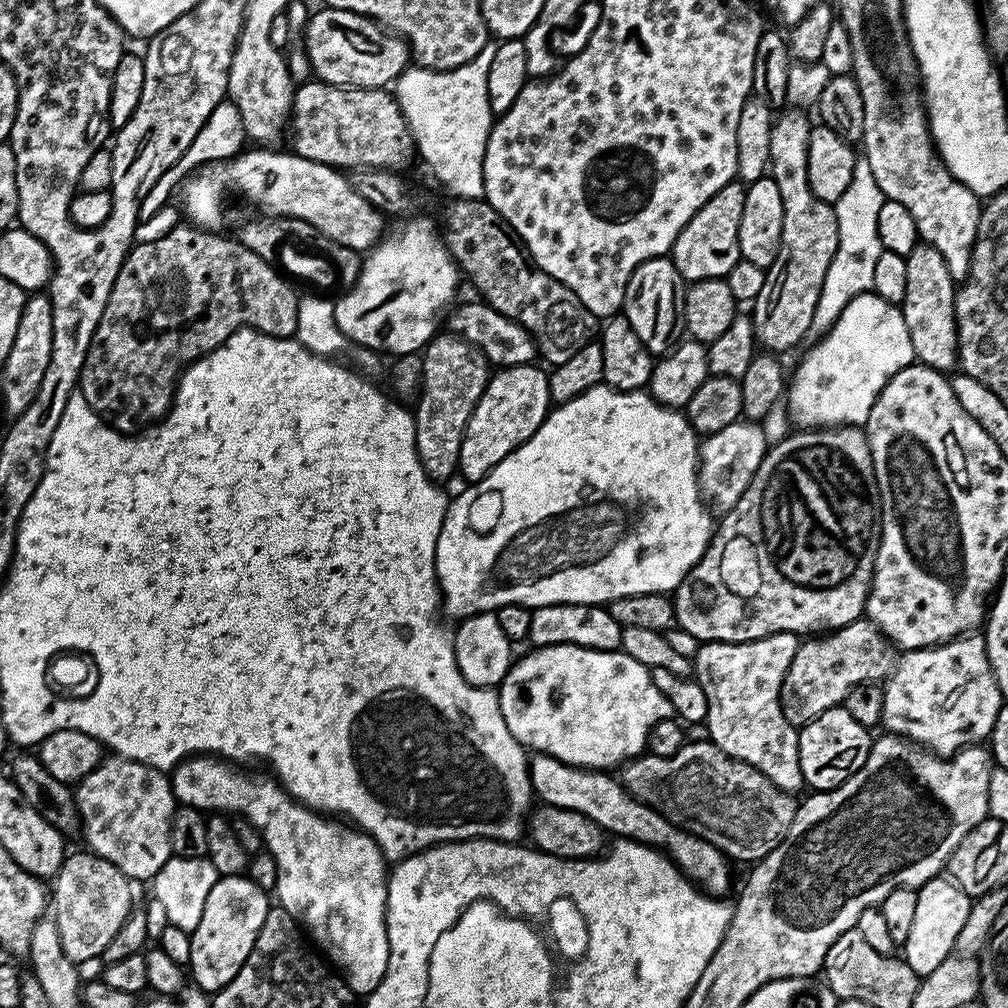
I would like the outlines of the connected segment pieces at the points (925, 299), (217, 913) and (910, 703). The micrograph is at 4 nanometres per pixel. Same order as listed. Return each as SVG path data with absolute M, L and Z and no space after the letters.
M917 243L908 257L906 257L906 298L902 305L906 330L910 330L910 346L914 346L914 354L919 363L928 368L948 374L957 367L958 334L956 333L956 289L957 281L950 278L950 270L946 270L946 261L942 254L934 250L932 244Z
M247 875L221 876L217 879L214 890L210 890L206 898L202 918L190 934L190 958L186 968L191 983L201 992L215 994L234 982L234 974L242 970L246 958L250 958L250 950L254 950L254 942L258 942L258 930L262 930L262 922L266 922L270 907L268 899L269 893L254 886Z
M965 634L947 644L905 651L882 687L883 727L891 735L905 736L938 756L952 756L961 748L987 741L1000 705L1006 700L992 673L980 634Z

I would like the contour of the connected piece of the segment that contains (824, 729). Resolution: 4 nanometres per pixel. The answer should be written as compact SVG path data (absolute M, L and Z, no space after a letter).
M843 706L831 708L799 729L798 758L802 766L802 778L809 789L817 792L834 790L850 778L866 762L872 749L873 737L869 729L862 727Z

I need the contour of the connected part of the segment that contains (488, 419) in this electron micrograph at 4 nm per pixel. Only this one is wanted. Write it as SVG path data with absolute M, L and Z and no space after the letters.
M535 363L519 364L489 375L486 390L482 390L482 398L478 398L478 406L474 406L474 414L470 414L470 422L462 438L458 472L461 477L465 476L465 481L475 482L494 470L502 458L529 440L548 417L554 404L548 372L543 367L536 367Z

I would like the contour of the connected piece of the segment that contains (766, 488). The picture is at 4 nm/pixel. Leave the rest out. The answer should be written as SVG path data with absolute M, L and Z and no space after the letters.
M841 426L838 428L809 428L807 430L796 430L787 435L784 440L778 442L777 445L769 447L768 453L762 458L762 462L758 466L758 470L754 474L754 478L750 482L750 486L746 486L746 490L742 494L742 498L738 498L738 502L734 502L734 506L727 509L723 513L724 516L719 517L718 523L715 525L712 533L712 543L705 550L703 558L692 567L686 574L686 578L678 585L674 593L674 603L676 605L675 623L682 630L686 630L686 634L694 634L694 638L698 642L750 642L758 638L766 638L770 634L778 634L779 632L795 632L797 634L827 634L837 628L853 624L854 621L861 619L865 615L864 607L868 601L868 592L872 589L872 575L876 569L876 555L878 554L878 546L880 545L880 535L882 534L882 506L880 505L880 491L878 490L878 482L874 474L874 466L872 465L872 455L870 454L870 446L865 429L860 426Z

